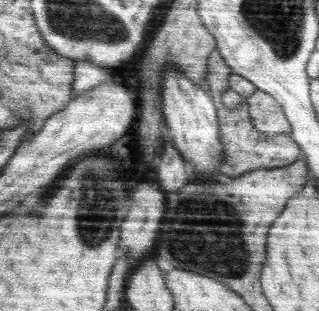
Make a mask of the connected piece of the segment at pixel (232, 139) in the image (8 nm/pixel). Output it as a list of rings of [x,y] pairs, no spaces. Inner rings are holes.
[[[246,99],[239,106],[235,106],[235,110],[233,108],[227,110],[227,106],[222,104],[217,104],[217,107],[221,140],[225,147],[224,164],[220,167],[223,179],[235,178],[261,169],[284,168],[298,161],[301,148],[290,138],[290,135],[265,136],[255,131]]]

